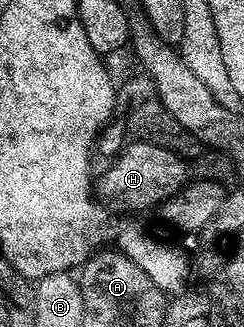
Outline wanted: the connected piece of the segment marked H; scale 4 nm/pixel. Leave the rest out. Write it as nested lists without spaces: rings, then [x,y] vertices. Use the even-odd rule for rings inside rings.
[[[130,141],[95,182],[95,190],[106,203],[118,202],[121,206],[130,206],[141,210],[144,206],[156,207],[165,202],[187,181],[185,175],[186,159],[162,146],[150,142]]]

